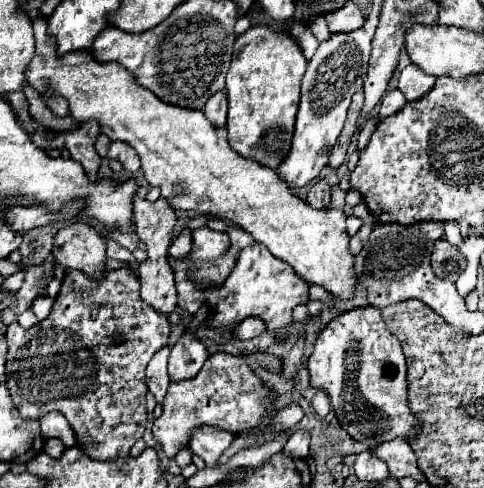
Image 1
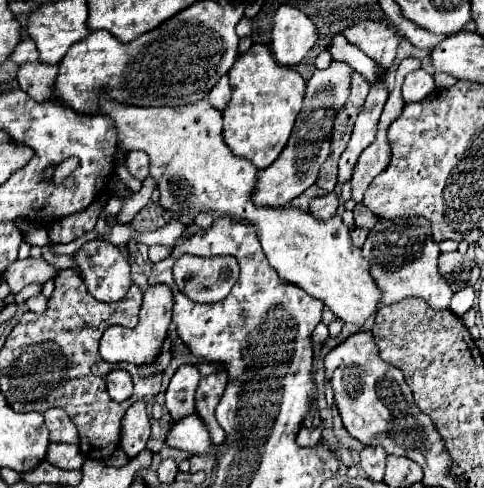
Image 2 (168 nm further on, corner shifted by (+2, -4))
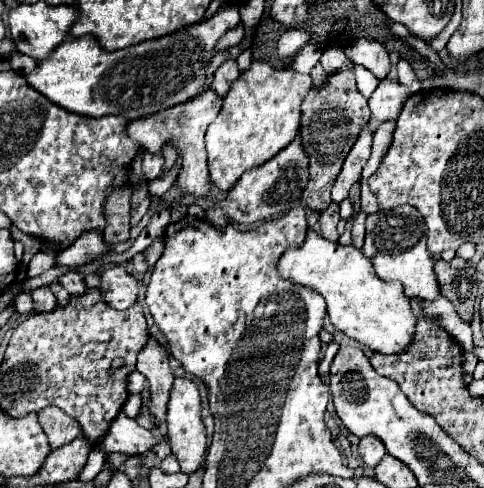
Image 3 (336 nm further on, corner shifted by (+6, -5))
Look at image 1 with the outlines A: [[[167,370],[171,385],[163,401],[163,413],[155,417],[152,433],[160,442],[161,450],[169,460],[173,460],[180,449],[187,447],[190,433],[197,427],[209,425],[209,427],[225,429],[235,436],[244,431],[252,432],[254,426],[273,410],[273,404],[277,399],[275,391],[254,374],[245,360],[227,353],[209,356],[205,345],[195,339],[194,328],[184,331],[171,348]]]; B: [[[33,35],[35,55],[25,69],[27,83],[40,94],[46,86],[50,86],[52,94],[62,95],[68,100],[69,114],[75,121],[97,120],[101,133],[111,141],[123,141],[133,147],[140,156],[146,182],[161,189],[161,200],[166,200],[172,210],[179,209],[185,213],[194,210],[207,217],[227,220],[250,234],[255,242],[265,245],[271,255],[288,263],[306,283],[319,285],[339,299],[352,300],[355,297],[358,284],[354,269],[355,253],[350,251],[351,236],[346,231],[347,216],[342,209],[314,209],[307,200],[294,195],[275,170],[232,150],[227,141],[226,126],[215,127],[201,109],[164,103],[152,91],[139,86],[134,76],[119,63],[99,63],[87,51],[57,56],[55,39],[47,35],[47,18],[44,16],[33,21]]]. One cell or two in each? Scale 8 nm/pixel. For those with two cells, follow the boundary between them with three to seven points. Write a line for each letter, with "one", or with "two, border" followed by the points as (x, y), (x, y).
A: two, border (209, 356), (194, 376), (184, 381), (171, 383)
B: one

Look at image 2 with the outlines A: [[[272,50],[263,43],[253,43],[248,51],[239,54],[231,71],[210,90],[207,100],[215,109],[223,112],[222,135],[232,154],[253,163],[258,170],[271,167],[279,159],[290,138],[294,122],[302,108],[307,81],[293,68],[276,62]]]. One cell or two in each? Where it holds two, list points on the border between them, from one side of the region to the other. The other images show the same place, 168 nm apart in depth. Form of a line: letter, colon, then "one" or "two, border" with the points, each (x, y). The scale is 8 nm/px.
A: two, border (227, 75), (230, 97), (224, 111)

